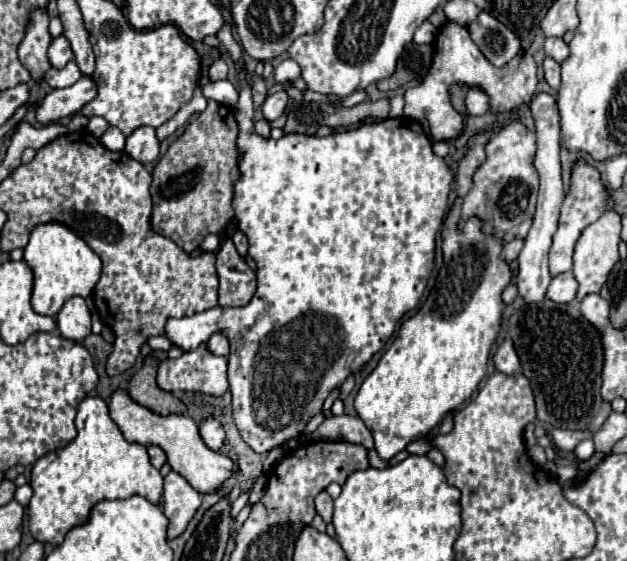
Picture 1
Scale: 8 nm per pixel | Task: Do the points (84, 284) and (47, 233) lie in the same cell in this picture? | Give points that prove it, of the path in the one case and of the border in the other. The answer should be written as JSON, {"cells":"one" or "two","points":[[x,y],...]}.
{"cells":"one","points":[[72,276],[52,249]]}

